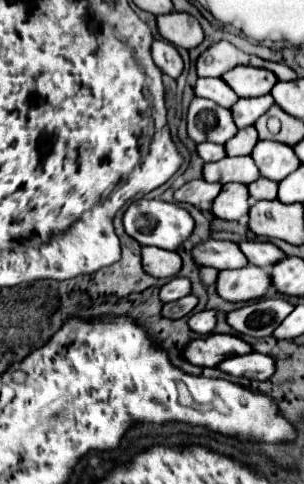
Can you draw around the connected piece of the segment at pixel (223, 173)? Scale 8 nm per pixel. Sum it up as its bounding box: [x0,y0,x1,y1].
[203,156,259,184]

